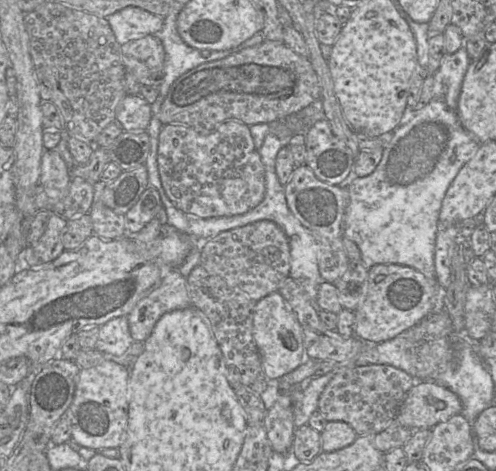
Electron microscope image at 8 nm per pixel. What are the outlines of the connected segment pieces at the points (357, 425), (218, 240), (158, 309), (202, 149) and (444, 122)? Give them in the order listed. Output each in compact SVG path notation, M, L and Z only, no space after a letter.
M387 364L347 367L326 385L318 401L318 410L328 421L348 423L358 436L378 434L396 419L408 391L416 379L405 371Z
M269 220L257 221L221 232L201 242L200 265L210 274L221 277L230 288L244 292L249 298L257 302L273 292L278 292L282 282L289 276L289 240L284 231L276 223Z
M177 269L168 271L127 315L134 341L144 342L160 317L191 305L186 278Z
M225 121L207 135L182 124L163 125L158 138L157 165L162 186L173 205L201 218L244 214L258 206L265 195L264 165L249 126L240 121Z
M464 45L453 54L446 54L434 74L430 102L409 121L402 121L385 145L380 163L373 173L356 177L348 187L348 204L344 214L343 236L352 240L361 252L369 270L378 264L400 264L412 267L428 278L435 275L437 225L444 196L461 170L479 150L480 142L462 126L458 117L458 100L463 79L471 63Z

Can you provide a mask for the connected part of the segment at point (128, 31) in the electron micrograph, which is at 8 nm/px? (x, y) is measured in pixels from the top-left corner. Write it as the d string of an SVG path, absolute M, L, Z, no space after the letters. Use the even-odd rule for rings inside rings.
M135 6L125 7L106 19L120 45L147 35L156 35L164 25L164 18Z

